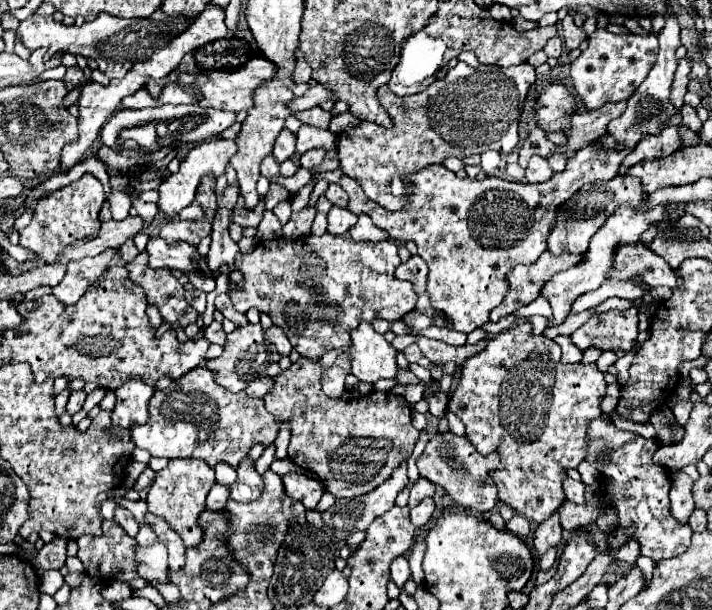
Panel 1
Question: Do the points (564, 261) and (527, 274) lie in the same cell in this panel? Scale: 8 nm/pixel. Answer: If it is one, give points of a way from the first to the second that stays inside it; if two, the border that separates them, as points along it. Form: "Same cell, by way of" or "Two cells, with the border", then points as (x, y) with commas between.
Same cell, by way of (545, 273)

